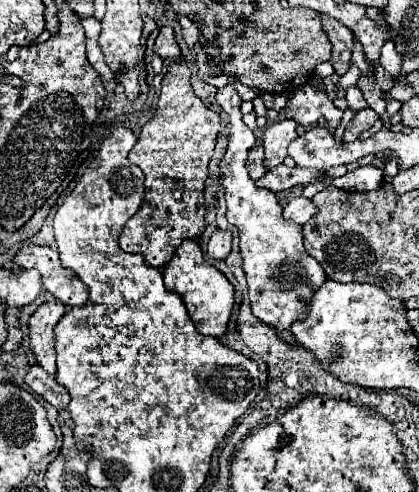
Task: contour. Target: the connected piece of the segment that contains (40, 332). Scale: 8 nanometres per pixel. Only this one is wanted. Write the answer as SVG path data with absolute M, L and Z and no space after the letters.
M58 299L42 303L30 317L30 349L40 367L48 373L56 373L56 353L54 353L54 325L66 313L66 305Z

